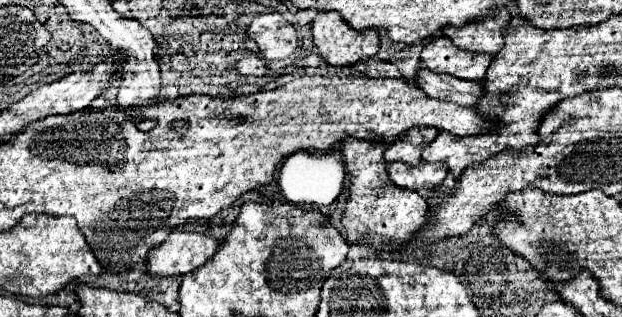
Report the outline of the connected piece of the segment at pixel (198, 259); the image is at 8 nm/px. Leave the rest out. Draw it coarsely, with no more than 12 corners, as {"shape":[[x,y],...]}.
{"shape":[[171,231],[147,255],[147,275],[173,277],[201,267],[219,241]]}

